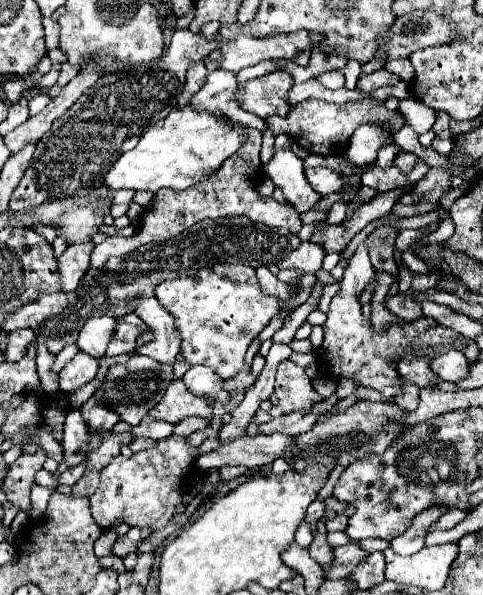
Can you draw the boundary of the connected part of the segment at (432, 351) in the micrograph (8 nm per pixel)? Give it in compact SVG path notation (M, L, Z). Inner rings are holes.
M364 241L358 247L358 251L350 257L344 277L340 281L340 291L330 303L328 319L324 323L324 341L320 345L320 377L330 381L340 381L350 377L358 385L376 389L390 399L400 395L402 391L398 363L406 355L418 353L422 357L436 359L436 355L442 355L444 351L450 349L458 349L464 343L460 333L438 325L430 317L420 317L418 321L410 321L410 323L392 323L382 333L376 333L372 321L362 315L362 303L360 303L360 293L370 283L370 279L374 279L374 275L376 271L370 263L366 241Z

